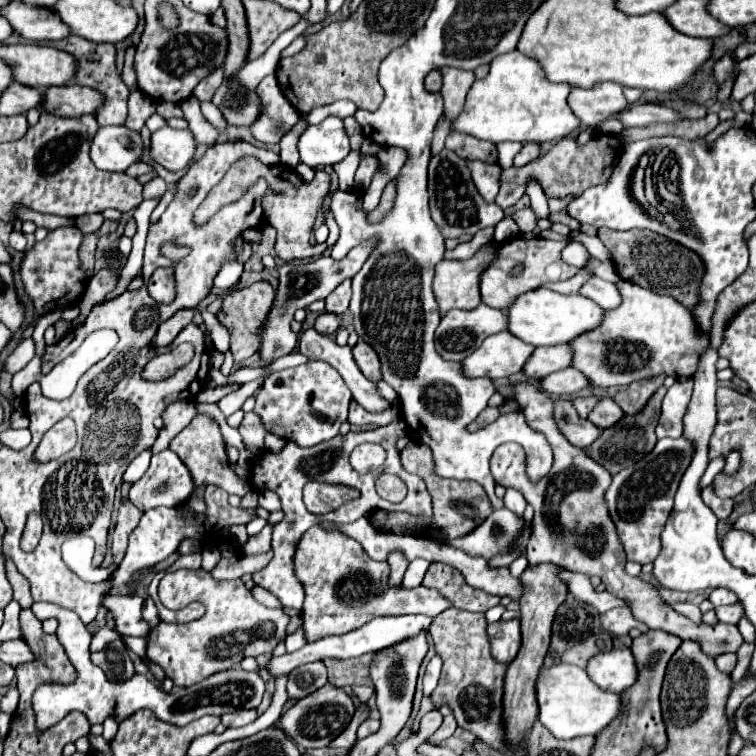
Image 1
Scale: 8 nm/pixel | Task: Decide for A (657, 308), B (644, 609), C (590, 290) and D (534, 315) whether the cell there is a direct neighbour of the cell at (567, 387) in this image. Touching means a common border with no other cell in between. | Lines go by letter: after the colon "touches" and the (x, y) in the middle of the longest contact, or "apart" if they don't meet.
A: touches (581, 374)
B: touches (544, 390)
C: apart
D: apart

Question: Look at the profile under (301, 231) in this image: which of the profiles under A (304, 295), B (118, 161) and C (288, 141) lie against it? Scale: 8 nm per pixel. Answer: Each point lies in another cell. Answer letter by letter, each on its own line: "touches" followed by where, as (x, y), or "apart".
A: touches (289, 261)
B: apart
C: touches (287, 166)

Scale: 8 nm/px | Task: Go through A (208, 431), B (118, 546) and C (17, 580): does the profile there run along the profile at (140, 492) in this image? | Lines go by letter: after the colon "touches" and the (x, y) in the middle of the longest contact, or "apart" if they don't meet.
A: touches (184, 465)
B: touches (135, 505)
C: apart

